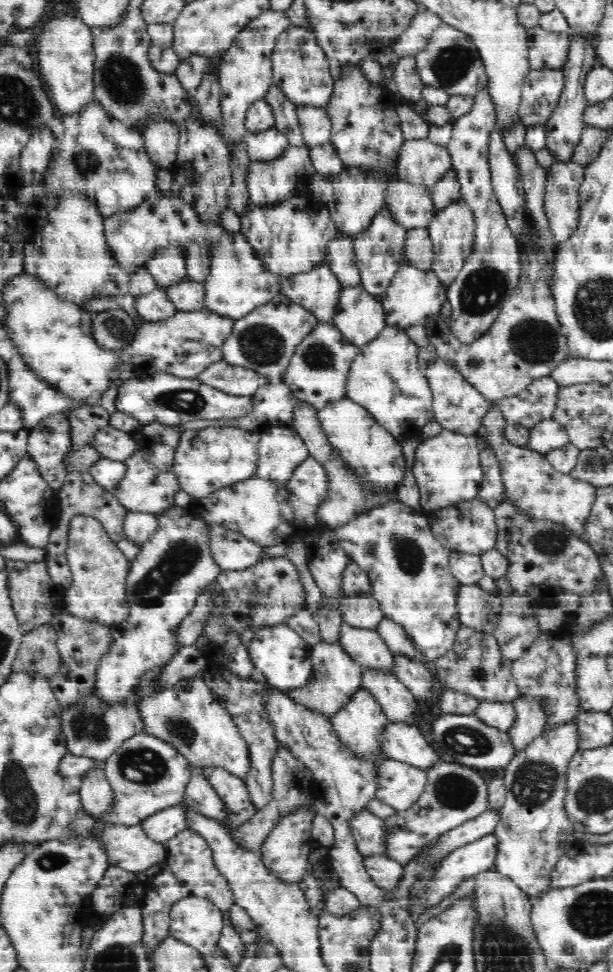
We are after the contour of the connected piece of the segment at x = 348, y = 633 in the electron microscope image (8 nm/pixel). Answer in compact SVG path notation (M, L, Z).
M343 622L338 642L364 670L380 670L394 674L394 656L377 629L354 627Z

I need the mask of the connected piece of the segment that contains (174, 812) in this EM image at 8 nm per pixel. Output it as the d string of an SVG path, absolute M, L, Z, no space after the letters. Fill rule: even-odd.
M181 801L178 805L170 809L160 810L158 813L140 822L143 832L149 840L166 844L166 842L187 828L187 814L185 813L188 805Z

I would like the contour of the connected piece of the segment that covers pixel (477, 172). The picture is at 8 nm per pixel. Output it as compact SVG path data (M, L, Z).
M487 89L474 97L474 105L469 114L459 117L453 123L450 142L445 146L451 156L451 170L454 171L462 190L462 198L474 212L474 244L469 257L465 260L458 276L449 284L447 300L452 307L450 316L450 331L463 344L470 344L488 331L499 318L504 302L516 292L521 274L522 254L518 234L514 234L507 224L505 214L493 194L491 186L491 171L489 167L488 145L491 132L496 128L496 105L493 103Z

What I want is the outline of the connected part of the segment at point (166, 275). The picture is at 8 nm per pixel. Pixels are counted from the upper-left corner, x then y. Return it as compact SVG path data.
M168 245L158 250L145 262L144 267L162 288L188 278L186 261L180 246Z

